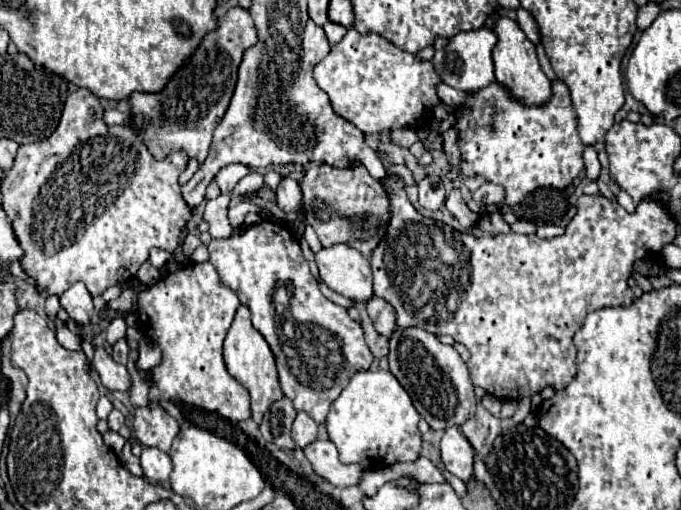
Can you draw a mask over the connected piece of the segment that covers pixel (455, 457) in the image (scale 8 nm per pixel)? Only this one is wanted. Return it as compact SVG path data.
M458 426L446 428L446 434L442 438L440 444L442 450L442 462L444 466L458 476L462 482L468 482L472 476L472 456L474 456L474 448L470 446L470 442L466 440L466 436L462 434L462 430Z

